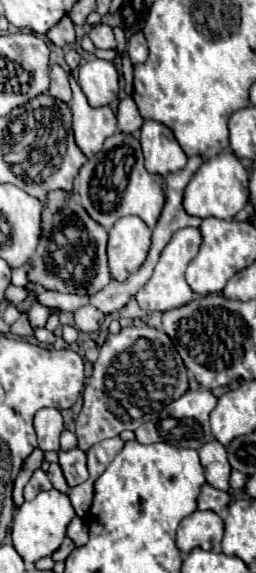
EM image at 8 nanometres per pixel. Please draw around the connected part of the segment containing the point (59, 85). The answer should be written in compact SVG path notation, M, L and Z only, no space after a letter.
M52 66L52 70L50 70L50 96L56 100L62 100L66 104L70 104L70 100L72 100L68 74L60 66Z

